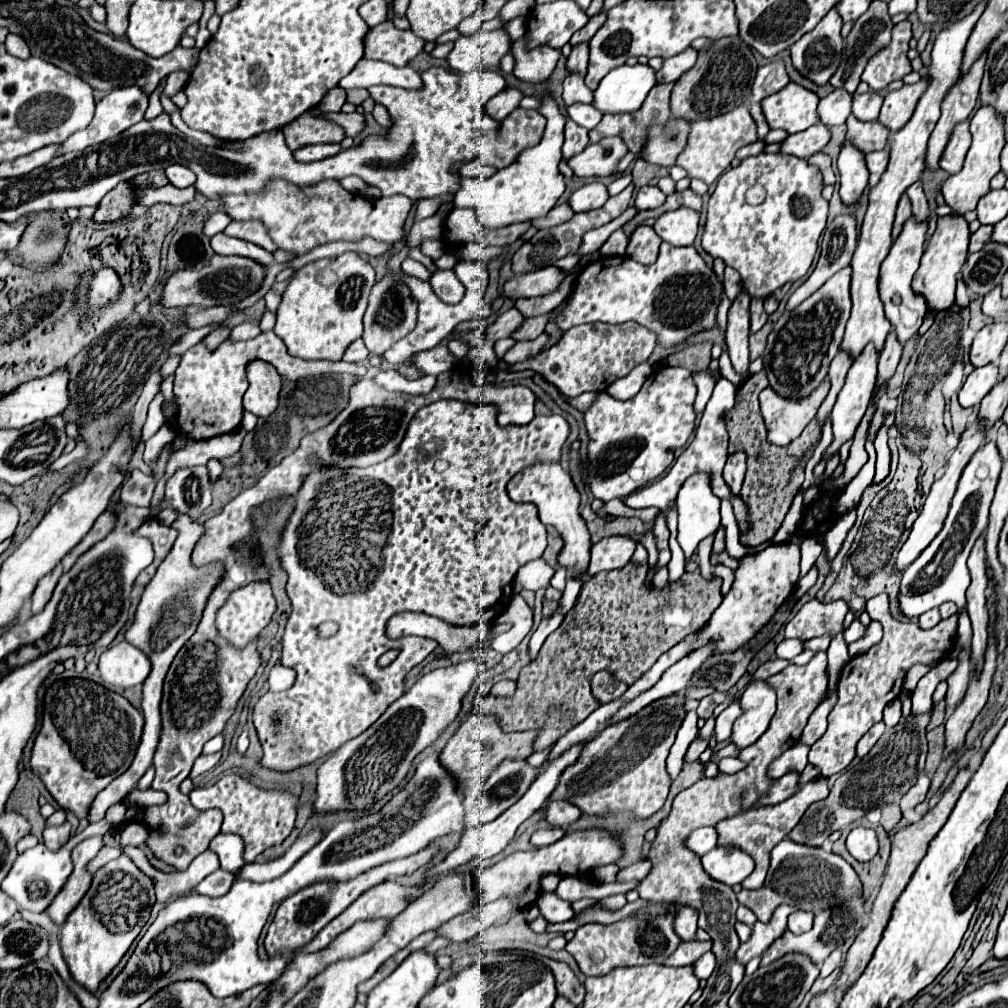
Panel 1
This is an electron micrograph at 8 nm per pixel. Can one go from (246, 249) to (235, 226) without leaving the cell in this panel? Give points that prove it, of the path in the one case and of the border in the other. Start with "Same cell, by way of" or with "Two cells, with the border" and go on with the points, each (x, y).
Two cells, with the border (224, 232), (230, 237), (251, 241), (273, 252)

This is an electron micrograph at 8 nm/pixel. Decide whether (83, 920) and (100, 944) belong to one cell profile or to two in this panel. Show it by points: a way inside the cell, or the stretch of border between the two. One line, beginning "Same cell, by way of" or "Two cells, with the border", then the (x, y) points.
Same cell, by way of (91, 932)

